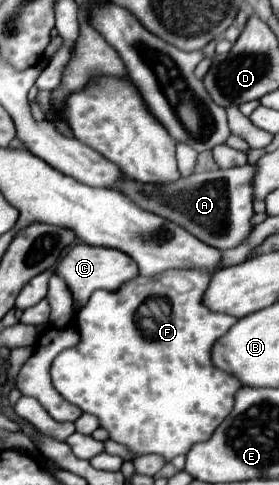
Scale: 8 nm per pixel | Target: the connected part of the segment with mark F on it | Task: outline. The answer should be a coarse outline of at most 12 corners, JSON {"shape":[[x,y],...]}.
{"shape":[[209,272],[137,276],[77,312],[55,390],[131,460],[207,440],[241,382]]}

